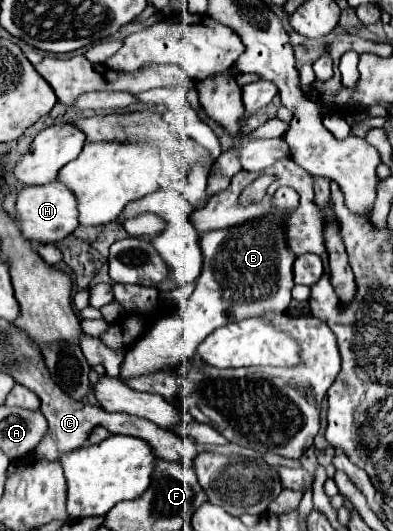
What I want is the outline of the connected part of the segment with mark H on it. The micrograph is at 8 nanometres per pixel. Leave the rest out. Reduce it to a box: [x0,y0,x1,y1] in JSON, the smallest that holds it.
[17,180,77,242]

